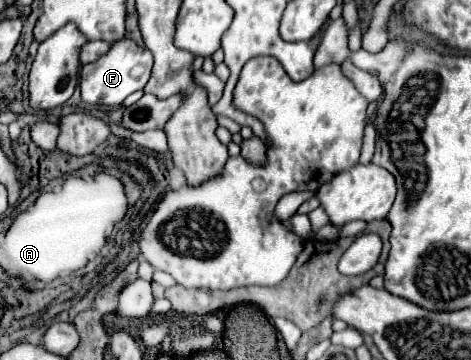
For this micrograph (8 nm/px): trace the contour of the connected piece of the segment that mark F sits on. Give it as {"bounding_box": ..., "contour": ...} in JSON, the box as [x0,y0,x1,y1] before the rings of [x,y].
{"bounding_box":[80,39,152,107],"contour":[[[120,39],[112,45],[112,49],[96,59],[94,63],[88,63],[80,71],[80,91],[82,101],[88,105],[104,105],[104,107],[118,107],[122,101],[134,93],[144,89],[144,85],[150,79],[152,69],[152,53],[146,47],[136,45],[132,39]]]}

